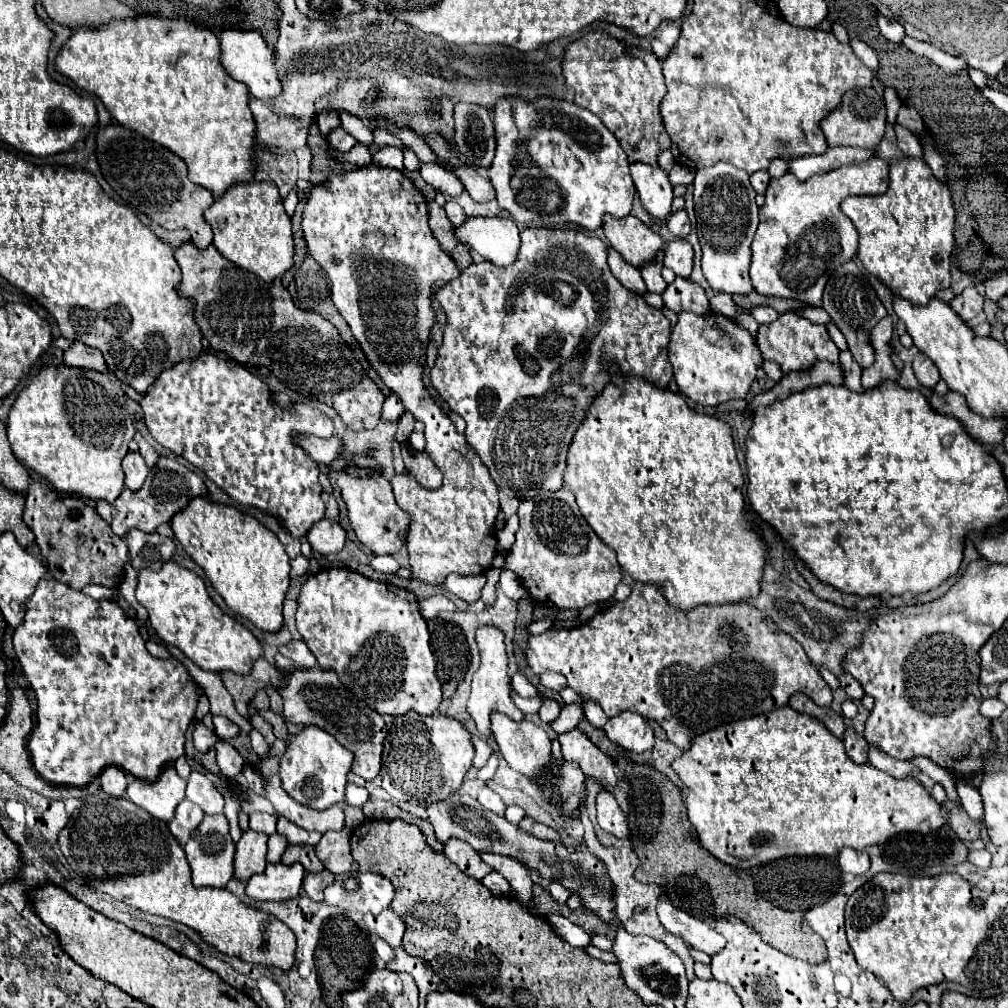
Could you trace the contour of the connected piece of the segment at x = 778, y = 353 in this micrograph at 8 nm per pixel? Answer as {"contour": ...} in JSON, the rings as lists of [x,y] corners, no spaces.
{"contour":[[[794,311],[782,313],[774,323],[760,325],[758,335],[756,335],[756,345],[762,351],[762,357],[766,361],[774,361],[780,365],[782,373],[812,369],[812,365],[816,365],[816,361],[838,363],[838,353],[840,353],[838,347],[832,343],[828,329],[824,325],[810,323],[808,319],[800,317]]]}

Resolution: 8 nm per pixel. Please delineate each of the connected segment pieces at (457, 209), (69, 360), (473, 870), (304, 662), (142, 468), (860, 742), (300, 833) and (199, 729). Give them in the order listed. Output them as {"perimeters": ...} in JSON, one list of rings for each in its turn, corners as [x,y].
{"perimeters":[[[[448,201],[448,203],[444,205],[444,209],[446,209],[446,213],[448,213],[448,219],[450,219],[456,227],[460,227],[460,225],[464,225],[464,223],[466,223],[468,215],[464,213],[464,209],[462,209],[458,203]]],[[[74,341],[66,351],[64,351],[64,363],[80,369],[94,369],[94,371],[106,371],[104,357],[100,349],[88,347],[80,341]]],[[[450,839],[446,845],[444,845],[444,855],[456,863],[466,875],[474,877],[474,879],[482,879],[486,873],[490,873],[490,865],[482,861],[480,853],[474,851],[468,843],[464,841],[456,841],[456,839]]],[[[302,639],[298,641],[290,641],[286,645],[280,647],[280,653],[288,659],[294,661],[294,665],[298,667],[314,667],[316,665],[316,657],[312,655],[312,651],[306,647],[306,643]]],[[[128,453],[122,461],[122,469],[124,469],[124,487],[130,491],[138,491],[148,475],[148,467],[142,459],[140,453]]],[[[848,729],[844,733],[844,747],[846,747],[846,753],[850,755],[850,759],[854,763],[862,765],[868,761],[868,743],[854,729]]],[[[278,817],[276,833],[280,833],[284,839],[288,839],[290,843],[296,843],[296,845],[304,845],[304,843],[316,845],[316,843],[320,841],[320,833],[300,829],[300,827],[296,827],[294,823],[290,823],[286,817]]],[[[198,721],[198,723],[196,723],[196,729],[194,729],[194,747],[196,747],[200,753],[206,753],[216,741],[218,741],[218,737],[214,735],[214,731],[208,731],[208,729]]]]}

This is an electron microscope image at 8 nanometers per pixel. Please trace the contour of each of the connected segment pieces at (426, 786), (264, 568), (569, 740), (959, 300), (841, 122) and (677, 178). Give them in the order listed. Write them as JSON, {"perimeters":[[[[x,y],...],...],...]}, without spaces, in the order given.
{"perimeters":[[[[418,713],[394,717],[382,753],[382,787],[396,801],[436,803],[456,793],[472,767],[474,745],[462,723],[444,715],[422,717]]],[[[194,497],[186,509],[172,517],[170,527],[230,609],[248,617],[262,631],[274,633],[282,627],[282,601],[290,585],[290,559],[270,529],[252,515],[214,503],[208,497]]],[[[572,729],[558,737],[562,743],[562,753],[566,761],[578,761],[584,769],[586,777],[596,777],[600,783],[616,785],[616,771],[614,763],[606,753],[602,753],[582,731]]],[[[968,287],[950,301],[950,307],[954,313],[960,313],[962,321],[970,321],[982,311],[982,303],[984,303],[984,297],[976,289]]],[[[856,87],[854,93],[852,89],[844,93],[840,107],[836,107],[824,121],[820,123],[822,131],[826,135],[826,141],[830,147],[840,147],[840,145],[850,145],[850,147],[862,147],[862,149],[876,149],[878,143],[884,137],[886,129],[886,107],[884,107],[884,97],[880,97],[872,87]]],[[[678,163],[668,171],[668,175],[670,175],[672,185],[680,185],[680,183],[682,185],[690,185],[694,181],[694,171],[684,167],[684,165],[678,165]]]]}

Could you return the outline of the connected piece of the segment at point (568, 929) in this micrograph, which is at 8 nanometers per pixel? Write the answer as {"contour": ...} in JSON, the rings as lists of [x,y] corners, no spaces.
{"contour":[[[550,915],[548,921],[556,929],[556,933],[564,941],[568,941],[570,945],[574,945],[574,947],[588,947],[590,945],[590,935],[582,927],[570,923],[566,917],[562,917],[562,915]]]}

